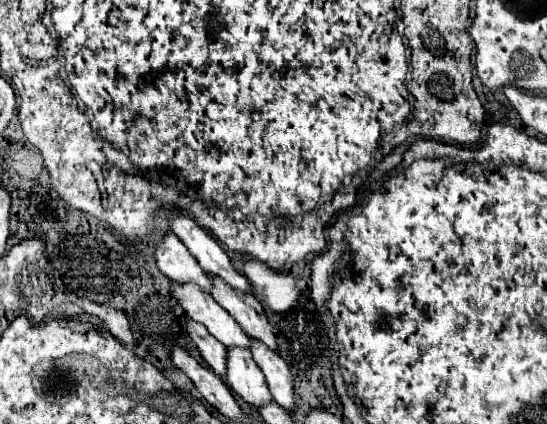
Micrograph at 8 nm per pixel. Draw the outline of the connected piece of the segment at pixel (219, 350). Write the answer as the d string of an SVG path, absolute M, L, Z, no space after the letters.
M187 320L187 332L191 336L191 340L195 342L195 346L199 348L203 360L207 362L207 366L219 374L221 378L225 378L225 360L227 360L227 348L215 340L209 330L193 320Z

